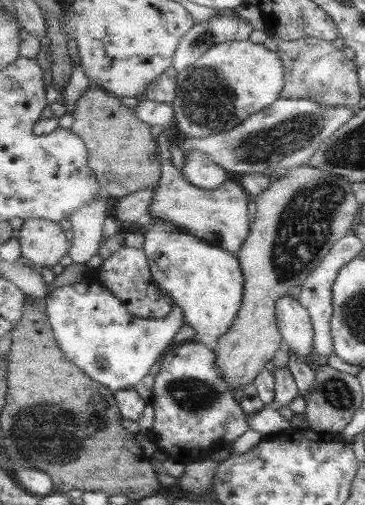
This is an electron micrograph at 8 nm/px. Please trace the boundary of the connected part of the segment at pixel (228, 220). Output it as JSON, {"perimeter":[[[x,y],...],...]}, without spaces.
{"perimeter":[[[167,127],[157,137],[160,146],[162,176],[153,203],[149,208],[150,216],[170,221],[187,233],[204,239],[207,243],[213,243],[217,247],[223,247],[237,254],[248,238],[248,232],[251,231],[251,219],[247,217],[247,209],[249,209],[247,201],[254,198],[243,189],[239,181],[235,183],[233,179],[229,179],[216,190],[206,190],[189,183],[189,180],[184,177],[184,172],[177,169],[171,161],[167,137],[170,137],[170,141],[171,138],[177,139],[177,136],[172,133],[173,129]]]}

